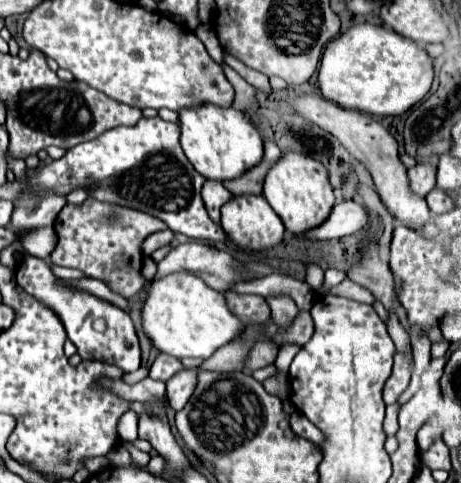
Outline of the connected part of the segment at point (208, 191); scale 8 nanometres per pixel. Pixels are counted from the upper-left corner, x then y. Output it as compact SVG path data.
M205 182L203 190L201 190L201 196L203 196L205 208L207 208L207 212L209 212L213 222L219 222L219 210L221 210L221 206L229 198L233 198L233 194L221 182L219 184L217 182Z

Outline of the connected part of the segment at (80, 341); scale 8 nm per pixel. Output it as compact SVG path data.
M29 254L21 258L21 264L17 264L15 280L25 292L33 294L43 304L47 304L53 312L57 312L57 316L61 318L61 322L67 330L69 340L75 344L77 354L83 360L101 360L101 362L121 368L123 372L135 372L141 366L139 340L137 340L133 322L125 310L121 310L89 292L75 290L75 288L61 284L45 260L29 256Z

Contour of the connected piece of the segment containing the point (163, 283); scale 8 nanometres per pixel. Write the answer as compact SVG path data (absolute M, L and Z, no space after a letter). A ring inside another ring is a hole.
M175 272L153 280L147 286L147 298L141 308L141 324L151 346L175 358L209 358L217 348L231 342L241 322L225 308L221 292L209 288L201 278L189 272Z

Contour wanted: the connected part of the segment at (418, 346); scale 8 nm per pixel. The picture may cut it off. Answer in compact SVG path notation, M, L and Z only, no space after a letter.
M417 336L417 340L411 340L411 344L413 344L415 368L417 368L417 370L423 370L423 368L429 364L429 360L431 360L431 354L429 354L429 350L431 350L431 340L429 340L427 336Z

